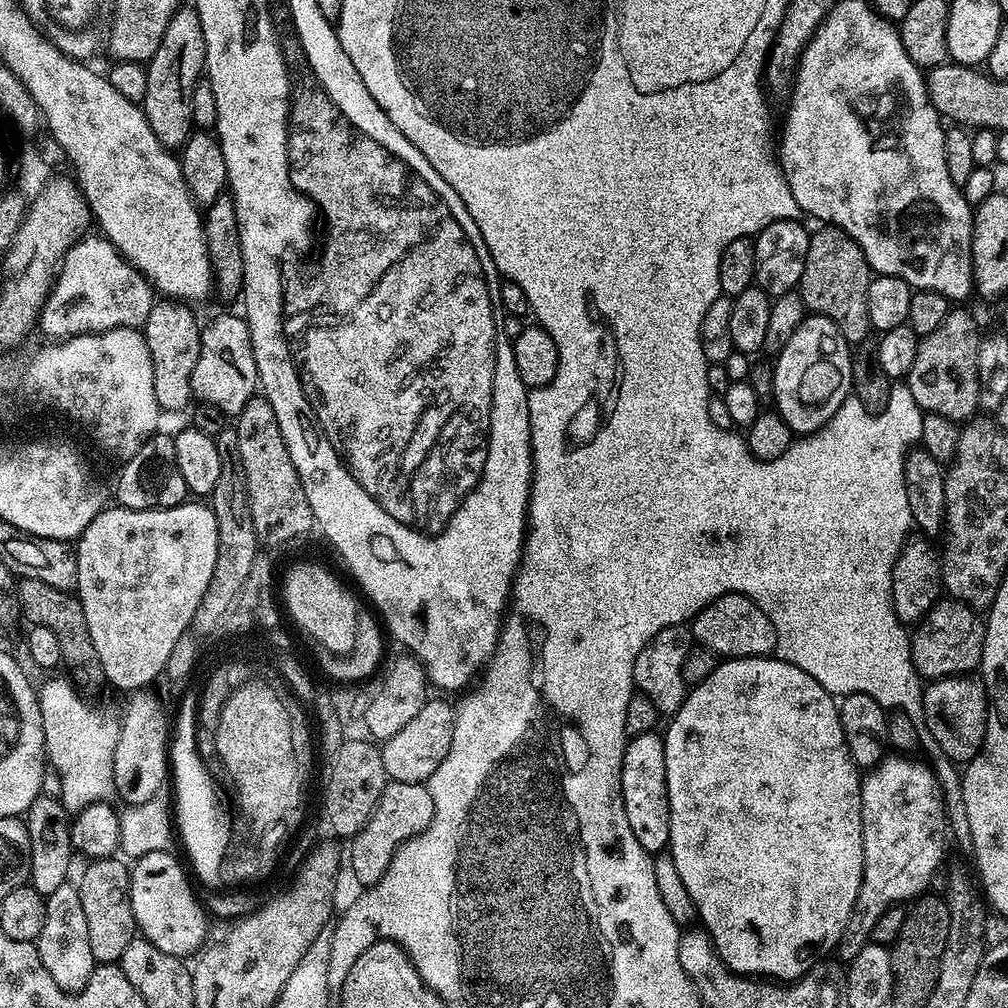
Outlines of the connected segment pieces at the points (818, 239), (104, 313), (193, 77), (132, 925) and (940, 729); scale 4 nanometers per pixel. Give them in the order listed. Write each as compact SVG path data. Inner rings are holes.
M820 226L817 232L813 231L808 237L808 249L806 250L806 270L802 270L802 278L798 285L800 297L804 299L805 309L809 313L825 316L838 326L849 345L857 346L867 338L868 332L873 331L872 323L868 317L868 287L874 275L869 268L858 242L850 238L850 234L843 232L841 228Z
M85 235L60 261L56 283L52 285L52 293L40 310L38 321L39 331L44 331L48 338L83 336L85 332L105 332L115 328L139 329L150 314L154 289L147 278L103 235L92 235Z
M181 7L167 24L162 42L146 66L146 98L142 107L144 117L150 122L150 130L154 130L162 147L169 150L183 149L192 135L194 125L191 118L191 95L202 79L205 66L205 38L200 16L193 7Z
M96 858L88 862L78 879L82 910L86 913L86 938L90 938L90 954L97 964L114 964L120 961L126 946L137 939L138 929L130 902L129 865L123 859Z
M972 674L954 675L933 680L925 687L924 727L934 734L934 742L938 742L949 760L957 765L967 765L980 753L984 747L987 721L988 692L984 688L983 679Z

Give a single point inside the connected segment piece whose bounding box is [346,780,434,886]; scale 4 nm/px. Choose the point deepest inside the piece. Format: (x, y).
(405, 809)

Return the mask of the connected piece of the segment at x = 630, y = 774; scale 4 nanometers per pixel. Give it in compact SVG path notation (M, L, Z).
M653 730L632 736L625 743L622 758L622 802L630 831L650 854L660 854L668 848L670 838L670 802L666 782L666 750L664 738Z

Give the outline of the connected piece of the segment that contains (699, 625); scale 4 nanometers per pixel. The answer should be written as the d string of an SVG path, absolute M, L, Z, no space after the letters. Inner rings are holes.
M726 592L708 604L690 622L697 645L717 652L720 658L738 656L771 656L776 650L776 631L766 614L748 596Z

